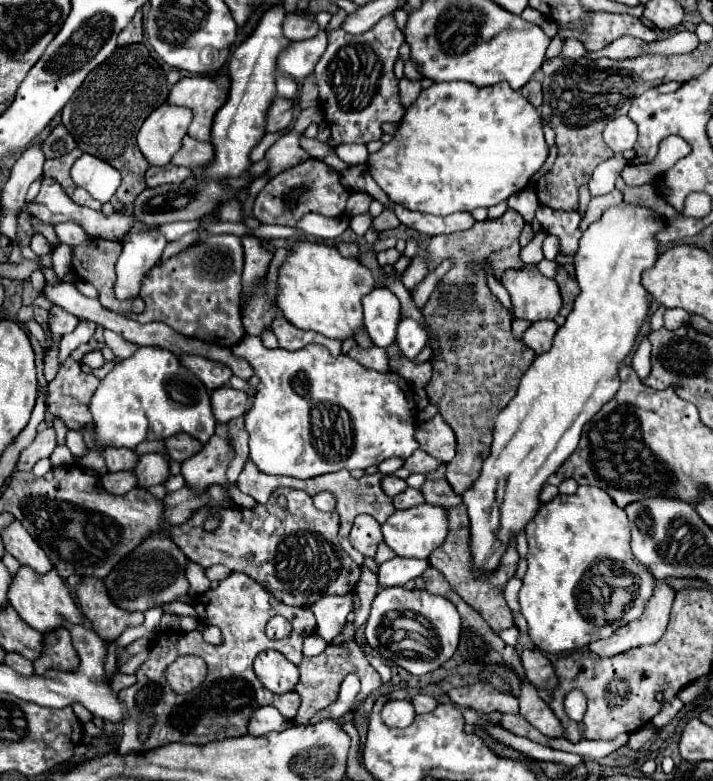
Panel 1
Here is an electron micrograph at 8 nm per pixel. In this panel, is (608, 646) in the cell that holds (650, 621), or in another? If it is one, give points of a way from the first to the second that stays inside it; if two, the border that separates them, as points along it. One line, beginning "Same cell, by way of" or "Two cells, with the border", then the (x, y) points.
Same cell, by way of (630, 636)

